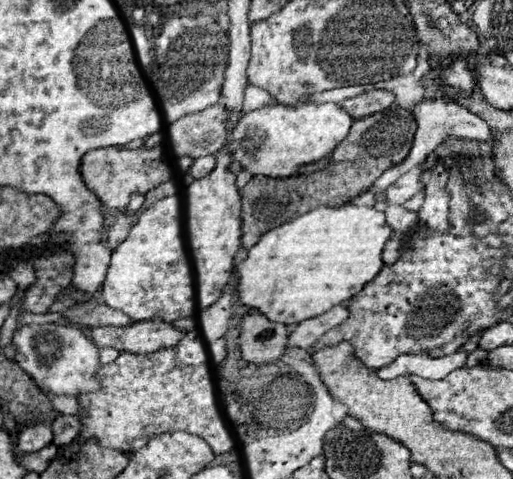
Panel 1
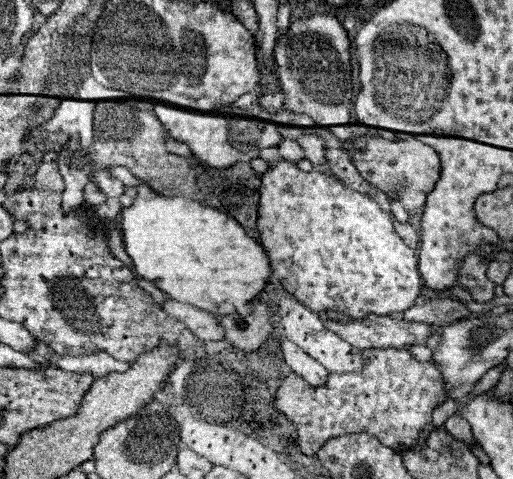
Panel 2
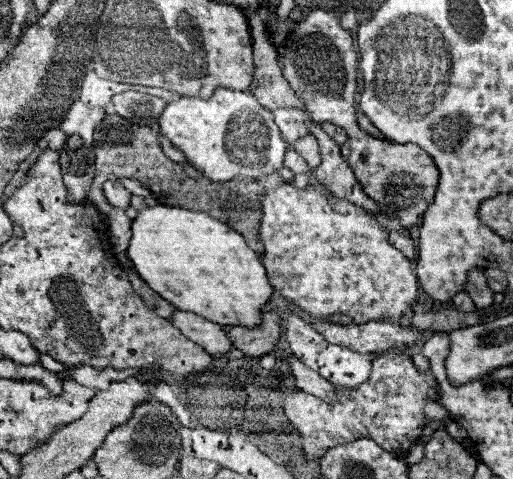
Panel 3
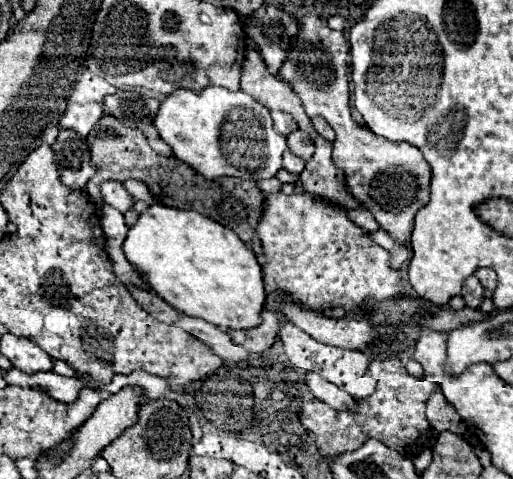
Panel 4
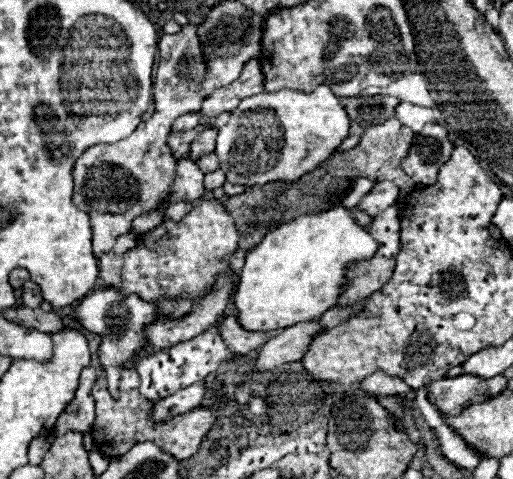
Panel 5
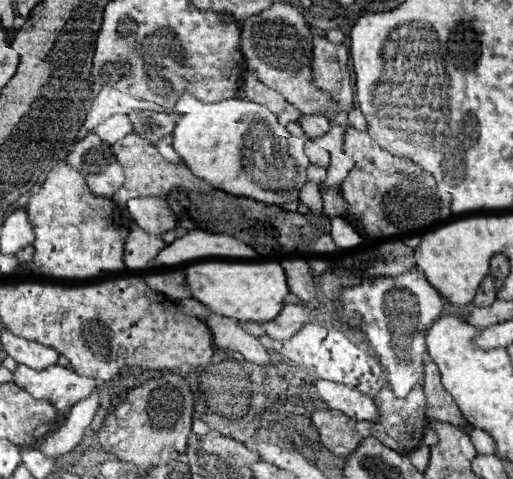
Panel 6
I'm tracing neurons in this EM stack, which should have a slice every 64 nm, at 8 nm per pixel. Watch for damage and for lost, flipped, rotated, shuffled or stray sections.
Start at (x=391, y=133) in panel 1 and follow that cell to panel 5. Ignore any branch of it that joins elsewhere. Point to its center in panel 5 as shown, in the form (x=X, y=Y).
(x=257, y=210)

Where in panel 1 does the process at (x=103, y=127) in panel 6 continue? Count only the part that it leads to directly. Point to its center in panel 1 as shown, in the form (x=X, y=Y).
(x=437, y=119)

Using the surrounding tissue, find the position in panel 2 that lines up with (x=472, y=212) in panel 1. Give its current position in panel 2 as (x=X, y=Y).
(x=33, y=204)

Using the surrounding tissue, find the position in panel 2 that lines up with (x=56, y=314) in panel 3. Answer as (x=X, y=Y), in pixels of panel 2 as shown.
(x=56, y=308)

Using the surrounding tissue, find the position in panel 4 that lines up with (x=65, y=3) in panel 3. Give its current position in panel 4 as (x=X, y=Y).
(x=57, y=2)

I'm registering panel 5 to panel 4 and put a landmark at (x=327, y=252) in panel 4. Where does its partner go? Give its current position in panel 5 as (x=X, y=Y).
(x=177, y=253)

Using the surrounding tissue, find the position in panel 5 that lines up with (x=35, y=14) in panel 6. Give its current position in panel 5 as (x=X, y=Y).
(x=472, y=7)

